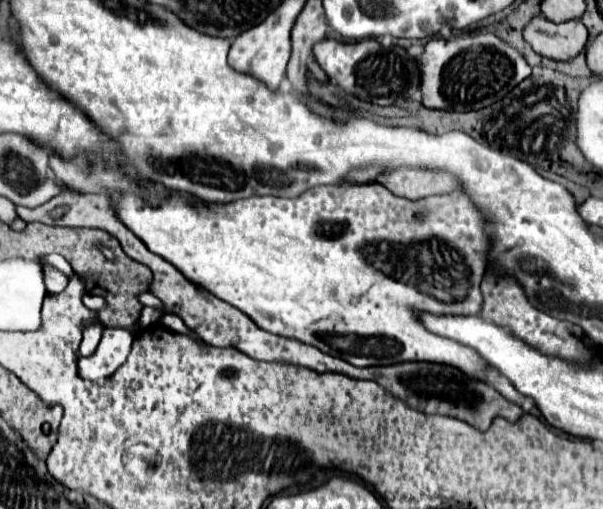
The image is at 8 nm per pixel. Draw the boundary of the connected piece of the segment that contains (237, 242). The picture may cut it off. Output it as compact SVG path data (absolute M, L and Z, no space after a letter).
M365 183L365 185L349 185L349 187L337 187L337 185L319 185L315 189L307 189L307 193L301 193L301 197L295 199L283 199L283 197L249 197L235 203L195 203L187 197L187 193L177 193L173 197L167 197L161 201L161 207L153 209L137 195L113 195L111 197L113 207L119 215L119 219L149 247L149 251L161 255L169 263L173 263L177 269L183 271L189 281L201 285L203 289L211 291L219 299L231 303L233 307L241 309L245 315L249 315L261 329L271 331L273 335L283 335L287 339L297 339L301 343L313 345L321 349L327 355L339 357L343 361L349 361L355 367L373 367L373 365L395 365L403 361L431 361L441 365L451 365L465 373L469 379L483 379L481 373L489 367L479 353L475 355L475 349L469 349L465 345L459 345L447 337L439 337L425 329L421 321L421 313L435 313L435 315L479 315L483 297L479 291L479 283L483 279L483 253L487 253L487 237L483 237L483 217L479 217L479 209L471 207L471 201L463 197L463 193L451 193L441 197L425 197L419 201L409 201L403 197L393 195L383 187L381 183Z

